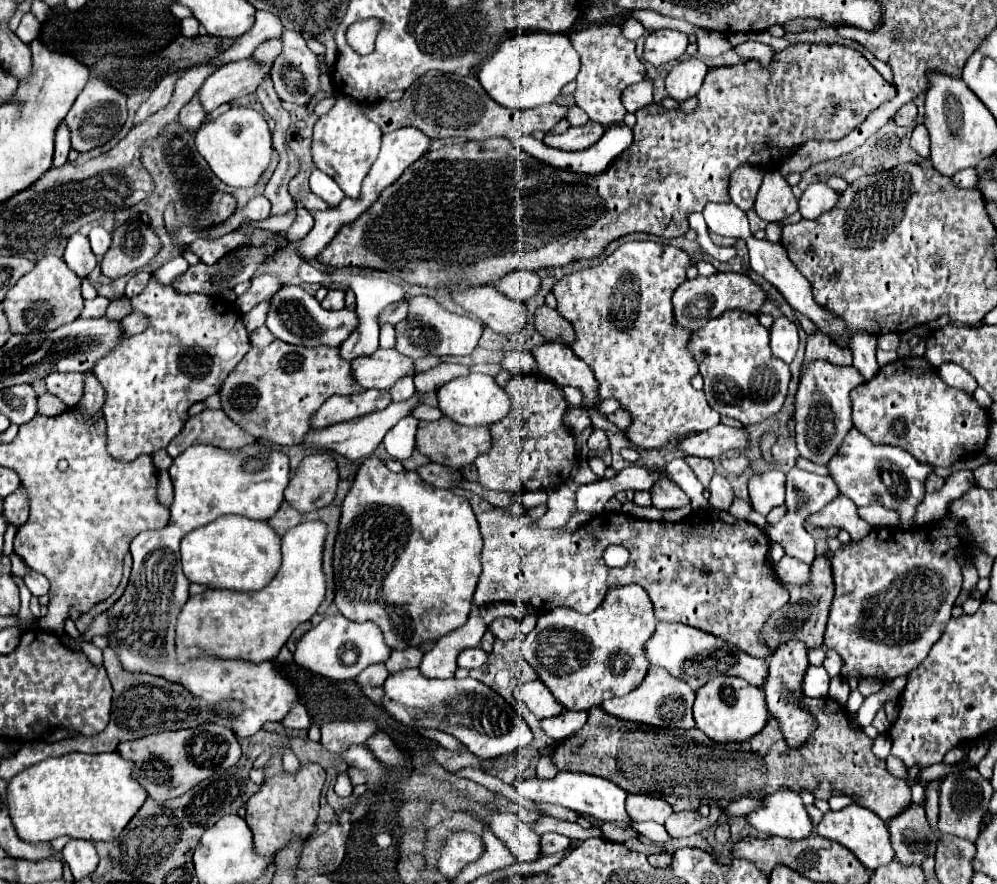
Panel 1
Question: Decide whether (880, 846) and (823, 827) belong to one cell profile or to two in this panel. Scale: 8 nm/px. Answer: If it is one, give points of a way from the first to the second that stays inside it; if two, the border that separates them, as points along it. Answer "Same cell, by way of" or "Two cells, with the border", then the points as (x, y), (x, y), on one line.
Same cell, by way of (849, 838), (832, 832)

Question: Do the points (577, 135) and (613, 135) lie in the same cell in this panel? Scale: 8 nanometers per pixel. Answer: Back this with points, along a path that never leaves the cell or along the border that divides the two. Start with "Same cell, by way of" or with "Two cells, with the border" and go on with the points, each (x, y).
Two cells, with the border (543, 140), (553, 149), (568, 152), (585, 150), (600, 141), (605, 127)

